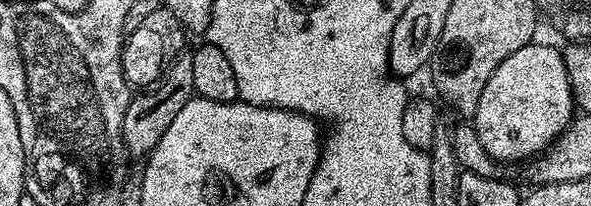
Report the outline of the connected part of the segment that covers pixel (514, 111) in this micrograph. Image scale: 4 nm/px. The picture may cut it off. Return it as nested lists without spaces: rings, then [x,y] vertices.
[[[534,41],[515,49],[491,73],[477,111],[471,116],[483,149],[499,162],[512,165],[528,161],[547,150],[575,118],[571,83],[567,81],[565,56],[560,50]]]

